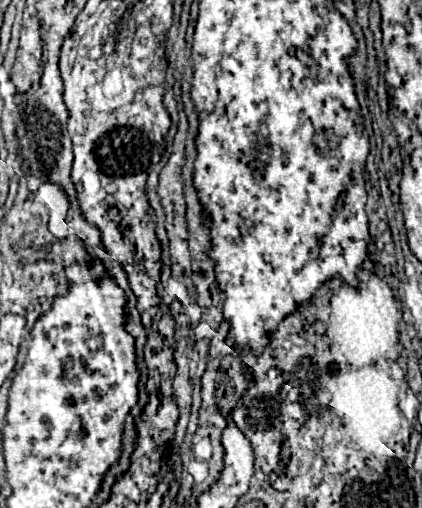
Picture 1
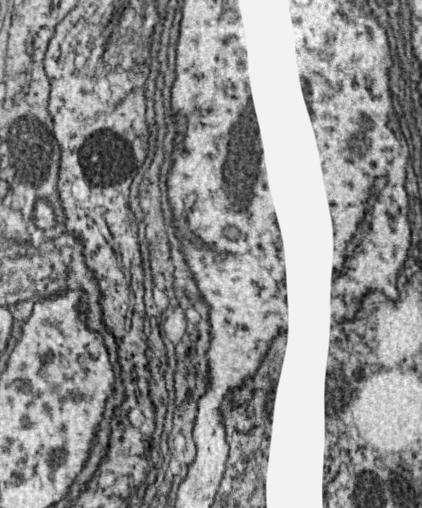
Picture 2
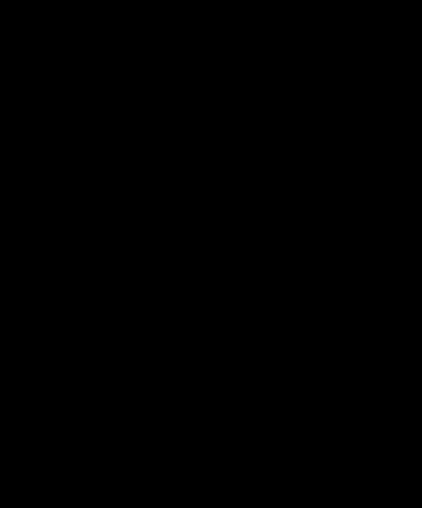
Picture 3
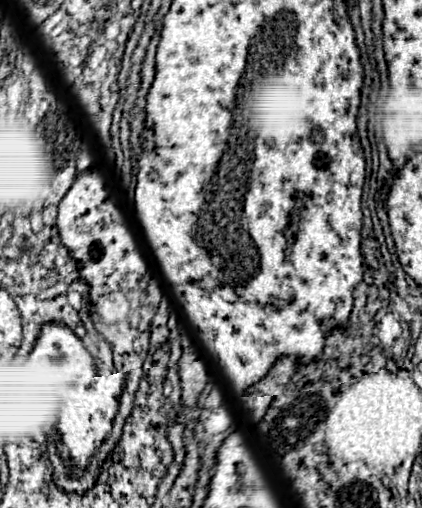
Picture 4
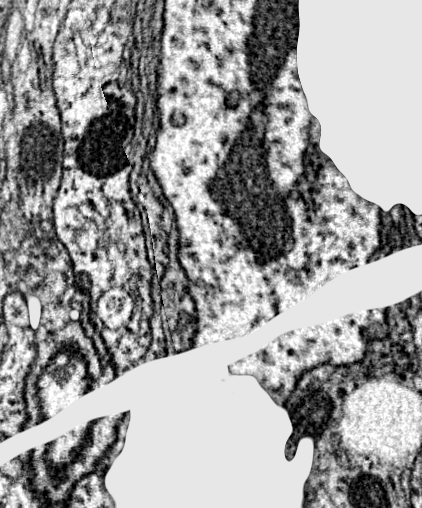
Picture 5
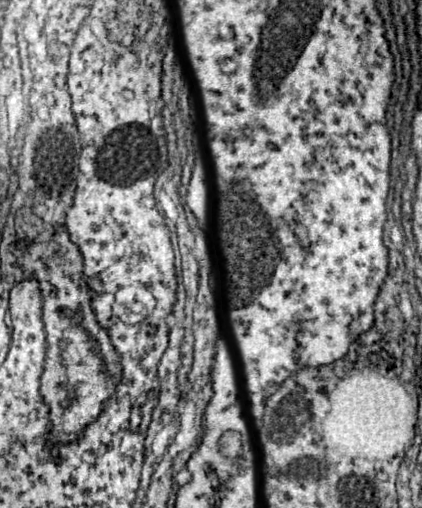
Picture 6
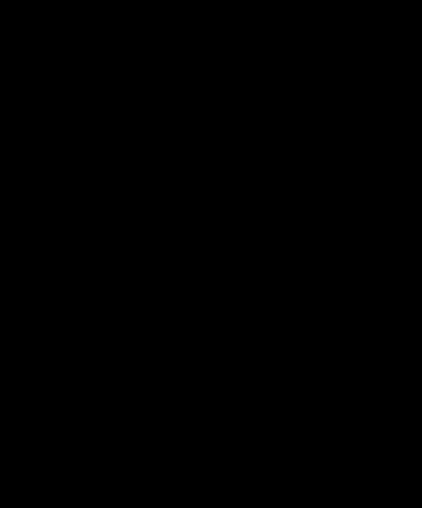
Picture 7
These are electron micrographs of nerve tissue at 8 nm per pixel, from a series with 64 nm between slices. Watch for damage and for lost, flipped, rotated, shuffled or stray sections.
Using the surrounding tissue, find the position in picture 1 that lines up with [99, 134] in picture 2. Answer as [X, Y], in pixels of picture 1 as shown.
[110, 128]

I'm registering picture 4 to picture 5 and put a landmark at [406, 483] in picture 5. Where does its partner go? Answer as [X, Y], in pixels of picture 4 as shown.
[403, 489]

